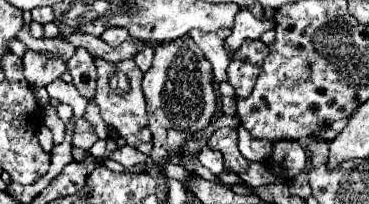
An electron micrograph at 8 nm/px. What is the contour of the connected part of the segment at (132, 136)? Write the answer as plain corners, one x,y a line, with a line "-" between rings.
95,59
97,65
97,93
93,97
93,103
101,109
101,117
103,121
115,131
119,133
119,137
123,137
127,141
127,145
137,147
139,143
149,143
153,139
153,135
149,133
149,125
147,125
147,111
145,111
145,95
141,89
141,81
143,81
143,71
135,65
133,59
125,59
125,61
105,61
105,59

